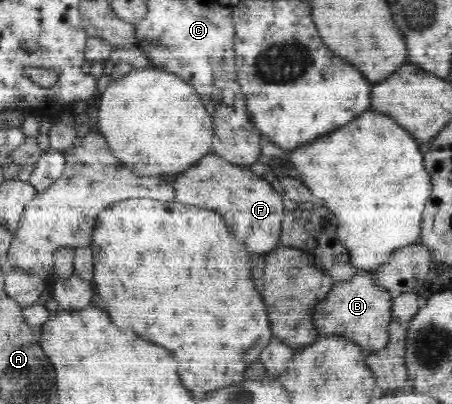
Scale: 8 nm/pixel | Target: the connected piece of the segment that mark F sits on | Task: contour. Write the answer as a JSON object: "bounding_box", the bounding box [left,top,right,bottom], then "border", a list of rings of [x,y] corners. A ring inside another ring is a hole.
{"bounding_box":[173,152,284,252],"border":[[[213,152],[209,156],[205,156],[201,162],[193,165],[187,172],[176,175],[173,182],[175,191],[175,200],[181,204],[191,204],[191,206],[205,206],[209,210],[217,210],[227,222],[229,230],[233,232],[233,236],[241,242],[245,242],[243,246],[249,252],[269,252],[269,250],[277,249],[281,234],[282,222],[284,219],[284,200],[282,196],[272,187],[272,184],[260,176],[255,175],[245,166],[233,164],[219,155],[213,156]]]}

